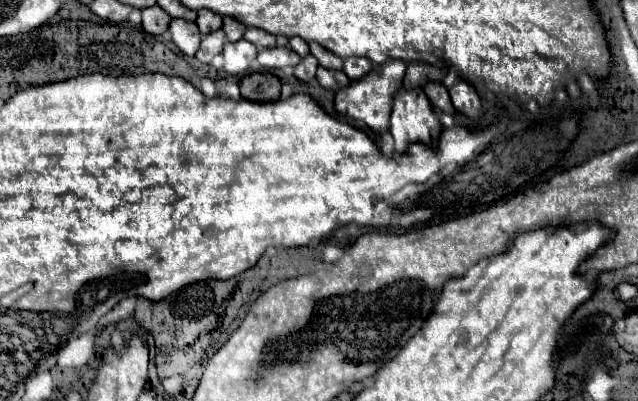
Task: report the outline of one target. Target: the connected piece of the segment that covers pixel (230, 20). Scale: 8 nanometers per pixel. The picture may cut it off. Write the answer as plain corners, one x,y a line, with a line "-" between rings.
224,17
224,27
222,29
224,29
228,41
240,41
242,35
244,35
244,31
246,31
246,25
240,23
234,17

